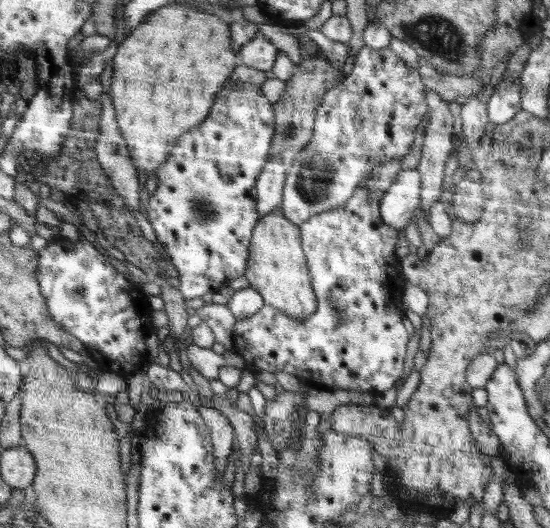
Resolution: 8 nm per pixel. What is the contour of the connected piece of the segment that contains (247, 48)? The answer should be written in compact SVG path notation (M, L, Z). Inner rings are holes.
M257 34L238 51L239 64L259 70L270 71L280 50L263 34Z

